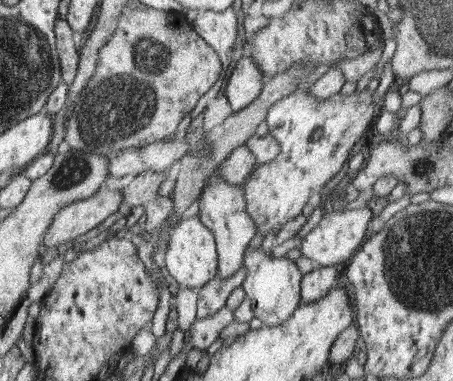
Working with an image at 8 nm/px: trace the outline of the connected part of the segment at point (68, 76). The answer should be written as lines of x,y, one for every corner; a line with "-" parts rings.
59,18
55,25
55,44
59,55
61,65
61,76
66,85
72,85
77,67
79,64
79,55
74,40
72,40
73,29
67,20

